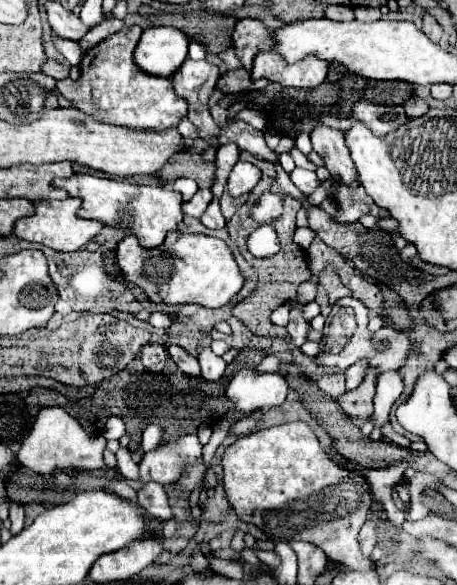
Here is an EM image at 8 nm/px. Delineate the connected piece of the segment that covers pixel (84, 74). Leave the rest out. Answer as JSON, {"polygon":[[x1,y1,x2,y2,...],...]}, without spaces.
{"polygon":[[139,25,125,27,125,29,109,35,107,39,103,39,95,47,91,47,81,59,81,65,79,65,81,77,77,81,69,81,69,79,57,81,59,93,67,101,71,101,77,109,81,109,83,113,93,115,93,117,103,119,103,121,113,123,113,125,125,125,125,127,131,127,131,129,153,129,153,131,163,131,163,129,175,127,187,115,187,103,181,97,175,95,169,77,157,77,157,75,143,73,135,65,133,53,135,53,135,47,139,43,141,33,143,33,143,29]]}

